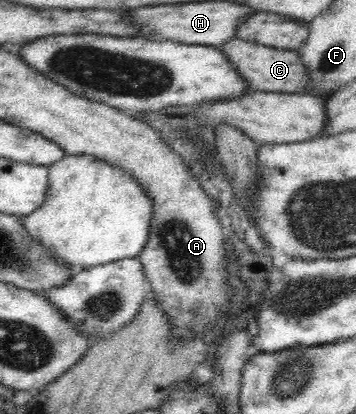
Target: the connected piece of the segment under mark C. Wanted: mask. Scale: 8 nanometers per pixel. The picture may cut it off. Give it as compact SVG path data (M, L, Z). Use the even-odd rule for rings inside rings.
M240 38L223 42L217 49L231 61L233 69L237 69L252 91L305 94L309 90L309 71L294 50L276 49Z

